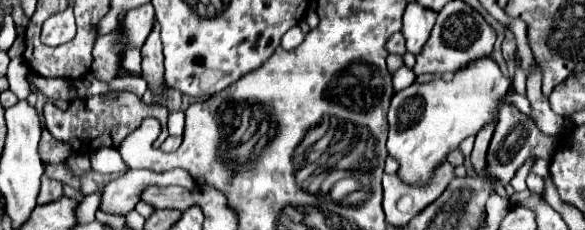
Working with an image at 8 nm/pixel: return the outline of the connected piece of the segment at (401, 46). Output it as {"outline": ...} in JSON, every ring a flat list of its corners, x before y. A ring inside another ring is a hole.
{"outline":[[401,32,391,36,391,40,387,42,387,50,393,52,393,54,401,54,401,56,407,52,407,48,405,48,405,38,403,38]]}

